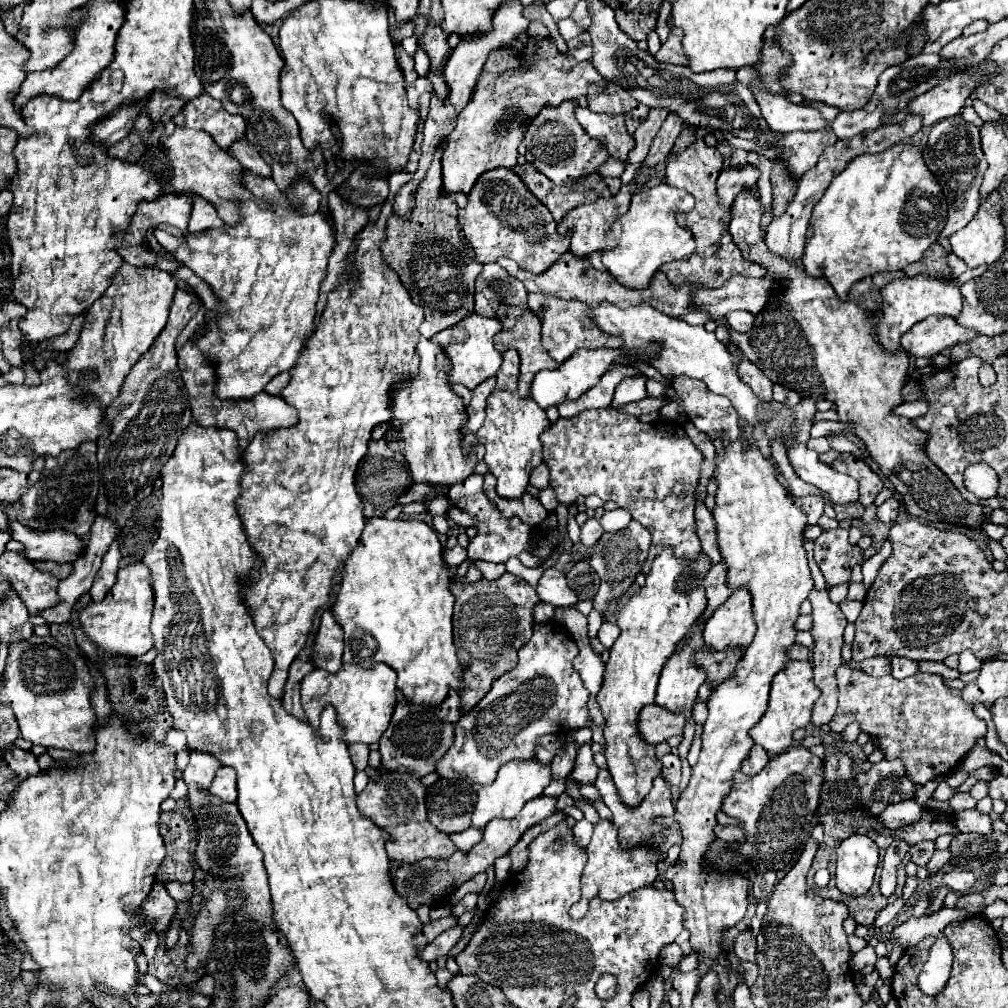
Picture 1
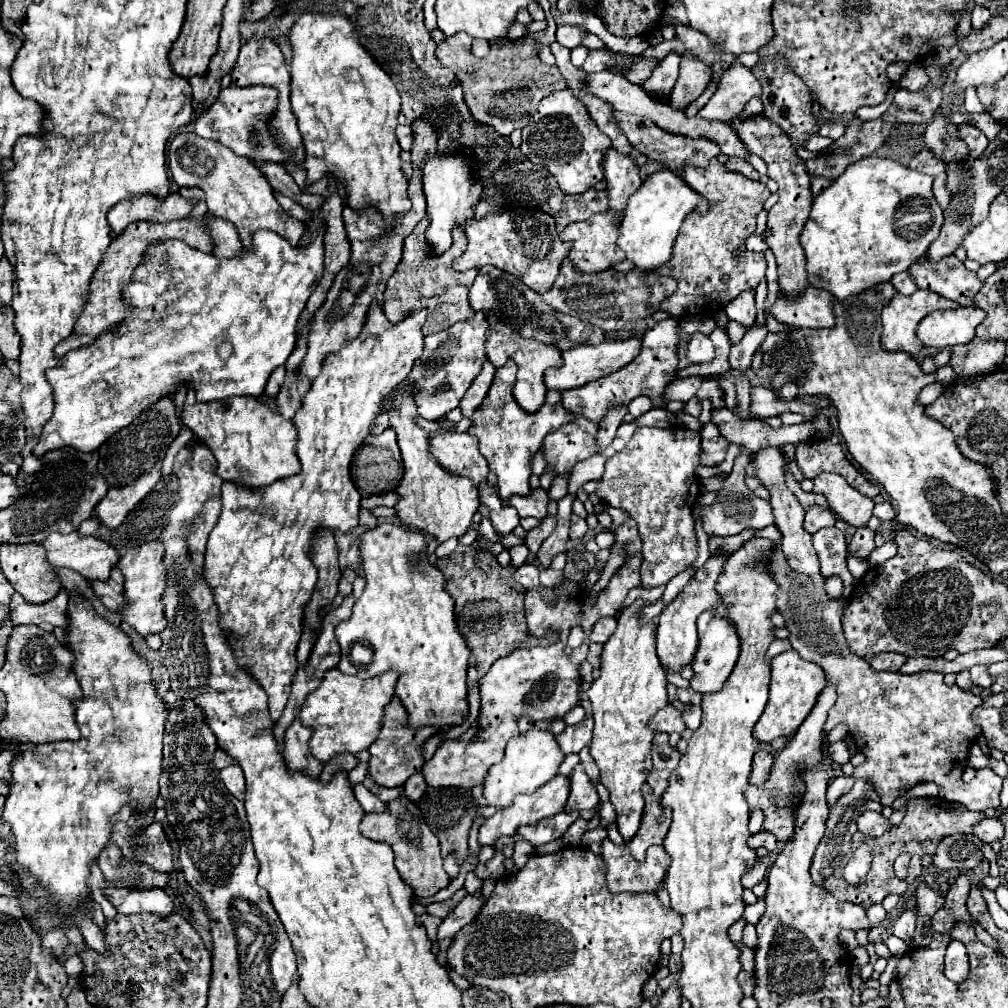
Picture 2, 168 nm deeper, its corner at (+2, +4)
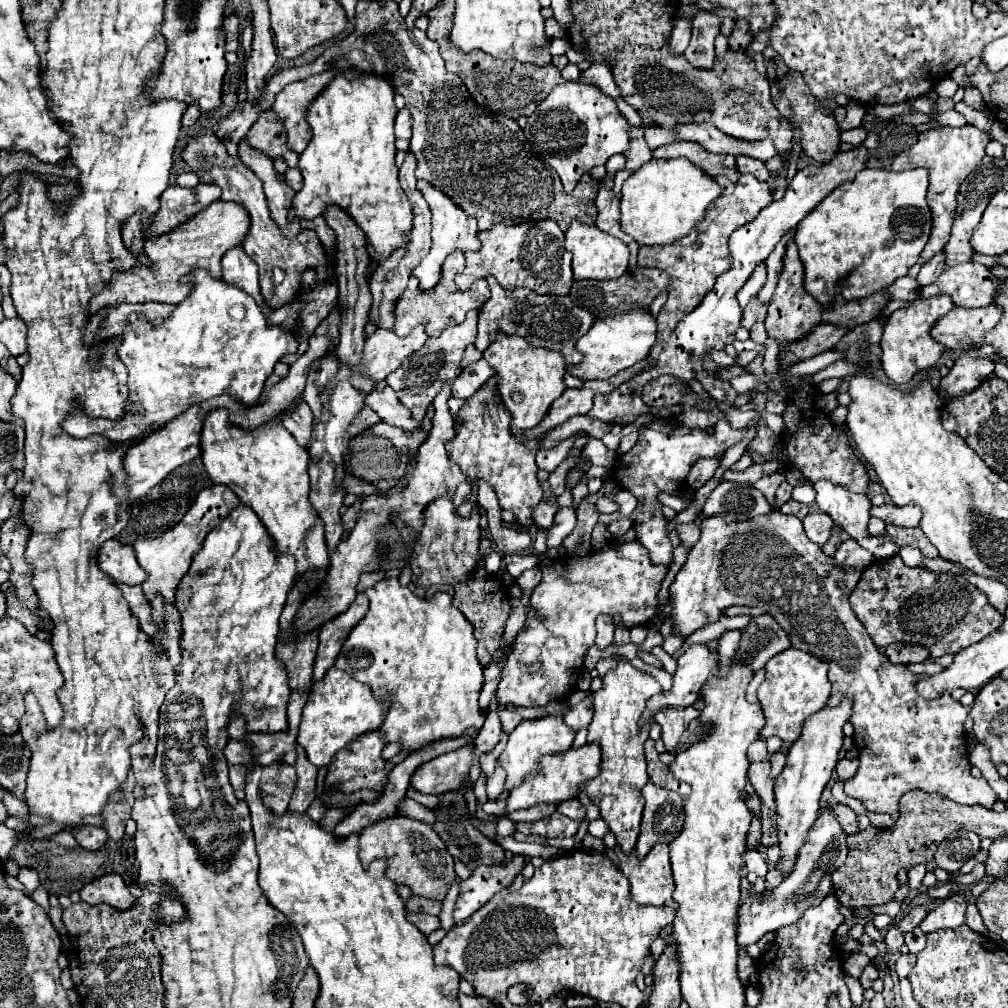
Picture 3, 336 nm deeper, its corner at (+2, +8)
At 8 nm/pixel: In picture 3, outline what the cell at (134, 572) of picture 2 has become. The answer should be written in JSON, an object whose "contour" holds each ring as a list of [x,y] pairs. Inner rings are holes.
{"contour":[[[212,485],[206,487],[204,491],[200,491],[200,495],[196,497],[196,501],[192,503],[192,507],[188,509],[188,513],[182,517],[182,521],[174,527],[170,527],[164,535],[154,537],[154,539],[138,539],[132,547],[136,553],[136,559],[140,563],[140,567],[148,573],[148,579],[142,583],[142,589],[148,597],[148,601],[152,601],[154,597],[162,597],[166,603],[174,605],[174,595],[176,595],[176,587],[180,585],[180,579],[188,573],[192,557],[198,553],[198,549],[202,547],[204,537],[216,527],[220,525],[220,521],[228,515],[230,509],[234,509],[240,503],[240,499],[224,485]]]}

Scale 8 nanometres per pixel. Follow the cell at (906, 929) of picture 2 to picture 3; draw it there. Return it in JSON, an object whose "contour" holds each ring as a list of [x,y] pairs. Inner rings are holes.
{"contour":[[[894,923],[894,925],[890,925],[890,929],[884,933],[884,937],[886,937],[888,953],[898,951],[898,949],[902,947],[902,943],[904,943],[904,933],[898,929],[898,925],[896,925],[896,923]]]}

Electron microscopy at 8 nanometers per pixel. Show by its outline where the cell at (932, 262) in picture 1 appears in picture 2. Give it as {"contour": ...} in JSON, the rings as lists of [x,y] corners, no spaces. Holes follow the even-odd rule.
{"contour":[[[956,255],[944,257],[940,263],[912,263],[908,269],[920,289],[934,291],[942,297],[948,297],[960,307],[970,307],[972,297],[976,297],[980,285],[984,285],[976,273],[968,271]]]}

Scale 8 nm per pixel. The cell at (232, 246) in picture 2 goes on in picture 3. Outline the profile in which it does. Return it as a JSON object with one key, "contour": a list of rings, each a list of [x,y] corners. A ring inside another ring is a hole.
{"contour":[[[242,245],[232,247],[222,257],[222,277],[226,281],[236,281],[240,289],[244,289],[248,295],[262,299],[260,285],[258,285],[258,265],[244,253]]]}

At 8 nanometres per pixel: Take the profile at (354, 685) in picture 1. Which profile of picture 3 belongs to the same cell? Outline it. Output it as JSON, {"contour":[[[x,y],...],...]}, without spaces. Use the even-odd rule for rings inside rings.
{"contour":[[[330,667],[324,679],[312,685],[312,693],[302,711],[298,743],[306,749],[310,763],[314,763],[316,767],[330,765],[330,761],[334,761],[336,753],[344,749],[348,741],[354,741],[360,733],[366,733],[368,729],[378,729],[386,717],[386,711],[388,703],[378,699],[366,683],[356,681],[342,669]]]}

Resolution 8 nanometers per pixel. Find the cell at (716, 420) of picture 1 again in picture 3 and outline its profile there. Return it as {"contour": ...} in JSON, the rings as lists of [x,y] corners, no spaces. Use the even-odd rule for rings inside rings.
{"contour":[[[710,457],[710,459],[696,461],[696,465],[688,473],[688,485],[692,489],[700,489],[716,473],[718,465],[720,465],[720,457]]]}

